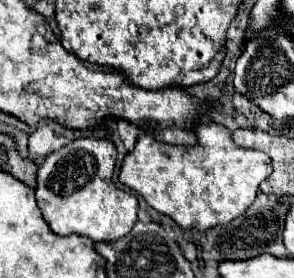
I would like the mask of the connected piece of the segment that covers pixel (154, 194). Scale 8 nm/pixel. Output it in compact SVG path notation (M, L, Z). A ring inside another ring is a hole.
M198 124L196 126L198 144L196 146L170 146L156 140L150 132L140 132L136 148L126 154L118 180L142 194L142 198L160 214L170 216L180 228L208 230L220 224L228 224L248 210L254 202L258 186L272 174L272 162L264 152L246 150L234 144L232 134L222 124Z

